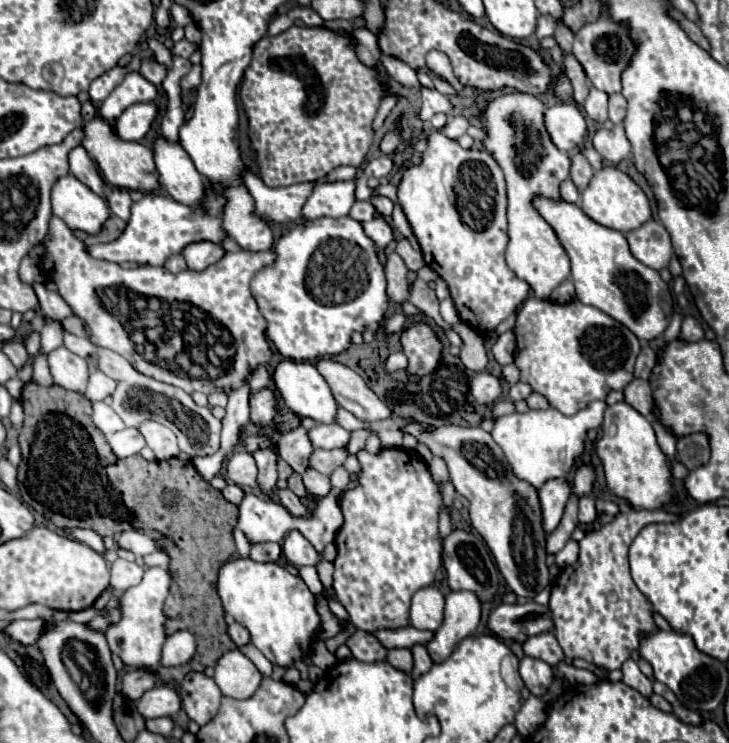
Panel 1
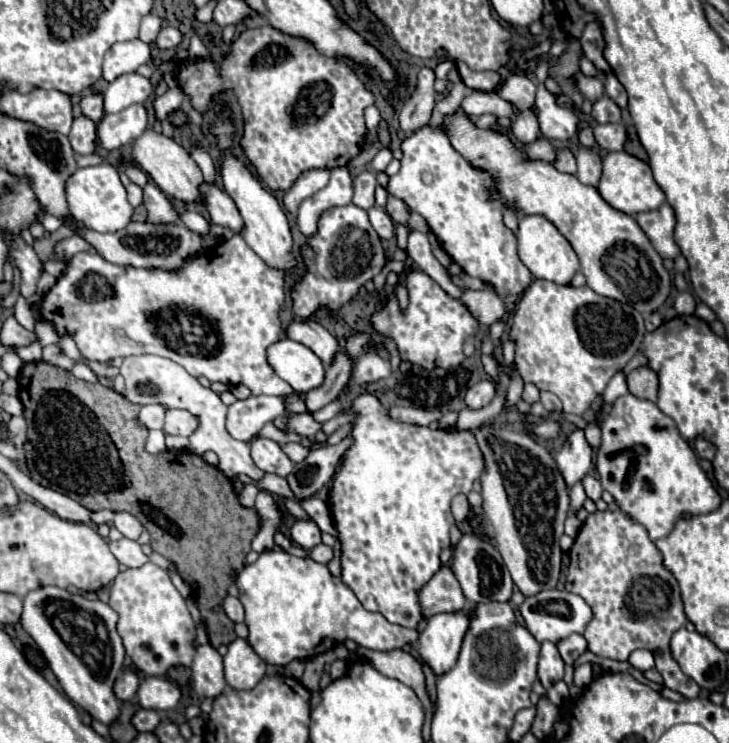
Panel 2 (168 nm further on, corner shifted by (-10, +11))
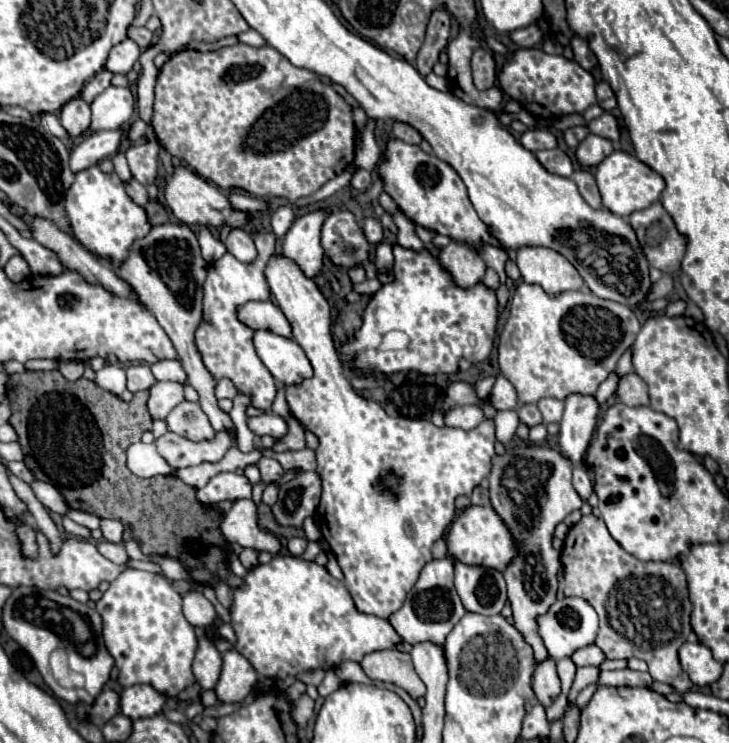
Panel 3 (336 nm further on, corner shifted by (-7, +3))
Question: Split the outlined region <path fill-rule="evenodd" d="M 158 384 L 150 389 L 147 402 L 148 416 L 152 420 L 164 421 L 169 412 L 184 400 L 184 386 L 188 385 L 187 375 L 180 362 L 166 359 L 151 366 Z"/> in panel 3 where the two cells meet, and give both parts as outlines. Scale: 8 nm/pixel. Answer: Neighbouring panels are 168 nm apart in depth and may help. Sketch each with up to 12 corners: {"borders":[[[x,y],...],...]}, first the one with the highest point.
{"borders":[[[166,359],[151,366],[158,381],[188,385],[180,362]],[[158,381],[150,389],[148,416],[164,421],[184,400],[184,385]]]}

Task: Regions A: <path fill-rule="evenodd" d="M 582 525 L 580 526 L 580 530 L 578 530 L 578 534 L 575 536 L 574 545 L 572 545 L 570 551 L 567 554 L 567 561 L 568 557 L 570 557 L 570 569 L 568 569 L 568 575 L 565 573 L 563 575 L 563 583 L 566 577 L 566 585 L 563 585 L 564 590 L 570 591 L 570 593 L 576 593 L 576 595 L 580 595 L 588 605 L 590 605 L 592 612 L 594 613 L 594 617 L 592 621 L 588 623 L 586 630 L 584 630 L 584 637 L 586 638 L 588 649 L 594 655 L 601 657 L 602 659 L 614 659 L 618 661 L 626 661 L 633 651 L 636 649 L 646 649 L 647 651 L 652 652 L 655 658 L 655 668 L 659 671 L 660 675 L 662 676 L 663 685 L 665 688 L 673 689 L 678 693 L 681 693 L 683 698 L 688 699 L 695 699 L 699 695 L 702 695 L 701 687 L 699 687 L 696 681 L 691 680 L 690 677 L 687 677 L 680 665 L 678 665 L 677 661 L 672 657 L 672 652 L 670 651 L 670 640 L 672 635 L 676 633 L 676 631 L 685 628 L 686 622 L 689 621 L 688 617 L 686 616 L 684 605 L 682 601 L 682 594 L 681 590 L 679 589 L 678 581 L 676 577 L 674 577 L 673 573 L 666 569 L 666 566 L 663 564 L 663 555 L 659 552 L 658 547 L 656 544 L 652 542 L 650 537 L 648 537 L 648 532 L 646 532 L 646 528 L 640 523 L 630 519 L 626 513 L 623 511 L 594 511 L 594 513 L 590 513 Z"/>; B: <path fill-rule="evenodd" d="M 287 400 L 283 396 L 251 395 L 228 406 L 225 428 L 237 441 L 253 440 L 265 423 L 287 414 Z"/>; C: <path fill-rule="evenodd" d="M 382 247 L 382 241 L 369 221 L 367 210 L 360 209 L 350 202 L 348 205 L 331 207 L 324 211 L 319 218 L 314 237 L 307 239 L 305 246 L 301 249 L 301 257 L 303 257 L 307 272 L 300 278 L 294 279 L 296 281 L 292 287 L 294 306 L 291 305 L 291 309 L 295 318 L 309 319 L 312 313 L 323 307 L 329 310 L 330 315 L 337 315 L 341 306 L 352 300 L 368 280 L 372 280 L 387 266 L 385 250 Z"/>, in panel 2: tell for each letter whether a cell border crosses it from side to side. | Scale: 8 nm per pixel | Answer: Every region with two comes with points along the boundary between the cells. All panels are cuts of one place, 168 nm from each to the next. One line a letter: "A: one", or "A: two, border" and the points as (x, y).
A: one
B: one
C: one

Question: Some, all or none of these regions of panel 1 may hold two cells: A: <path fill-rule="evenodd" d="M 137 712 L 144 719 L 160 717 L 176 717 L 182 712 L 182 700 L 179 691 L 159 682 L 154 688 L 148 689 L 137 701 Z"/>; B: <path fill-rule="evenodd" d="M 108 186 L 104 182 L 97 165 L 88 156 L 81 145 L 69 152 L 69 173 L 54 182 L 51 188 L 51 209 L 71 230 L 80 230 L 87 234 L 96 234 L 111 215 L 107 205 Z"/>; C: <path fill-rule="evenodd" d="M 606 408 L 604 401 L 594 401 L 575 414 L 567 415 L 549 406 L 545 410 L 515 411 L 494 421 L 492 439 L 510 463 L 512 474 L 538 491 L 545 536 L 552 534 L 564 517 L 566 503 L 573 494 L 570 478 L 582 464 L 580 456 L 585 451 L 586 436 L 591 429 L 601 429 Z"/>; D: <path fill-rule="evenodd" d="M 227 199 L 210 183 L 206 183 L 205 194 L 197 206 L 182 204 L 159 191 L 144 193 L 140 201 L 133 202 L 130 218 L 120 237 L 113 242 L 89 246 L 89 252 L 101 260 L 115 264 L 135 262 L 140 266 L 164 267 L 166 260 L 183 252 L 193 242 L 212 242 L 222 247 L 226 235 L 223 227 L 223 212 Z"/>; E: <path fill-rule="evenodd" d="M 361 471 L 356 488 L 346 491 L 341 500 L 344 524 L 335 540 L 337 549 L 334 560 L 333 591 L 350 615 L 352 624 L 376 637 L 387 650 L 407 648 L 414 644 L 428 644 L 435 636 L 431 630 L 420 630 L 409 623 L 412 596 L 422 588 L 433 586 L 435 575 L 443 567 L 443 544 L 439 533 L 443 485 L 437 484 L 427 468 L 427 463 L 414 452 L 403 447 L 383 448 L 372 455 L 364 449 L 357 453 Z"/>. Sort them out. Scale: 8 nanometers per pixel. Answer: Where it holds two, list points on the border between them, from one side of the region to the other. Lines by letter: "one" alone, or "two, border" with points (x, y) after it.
A: one
B: two, border (69, 173), (88, 186), (106, 201)
C: two, border (569, 480), (562, 478), (550, 479), (538, 491)
D: one
E: two, border (408, 623), (400, 627), (385, 627), (370, 632)

